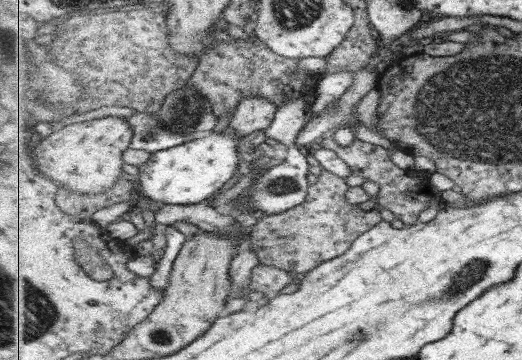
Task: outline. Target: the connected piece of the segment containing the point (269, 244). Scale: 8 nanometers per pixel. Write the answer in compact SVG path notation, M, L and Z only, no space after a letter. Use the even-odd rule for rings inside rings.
M323 169L317 181L309 186L307 199L302 205L298 205L290 212L261 217L260 222L252 226L250 231L251 248L257 253L259 263L286 270L300 278L315 270L320 264L343 256L363 233L384 221L380 213L381 207L375 204L374 199L368 204L352 204L352 201L348 201L348 189L350 185L343 177Z

